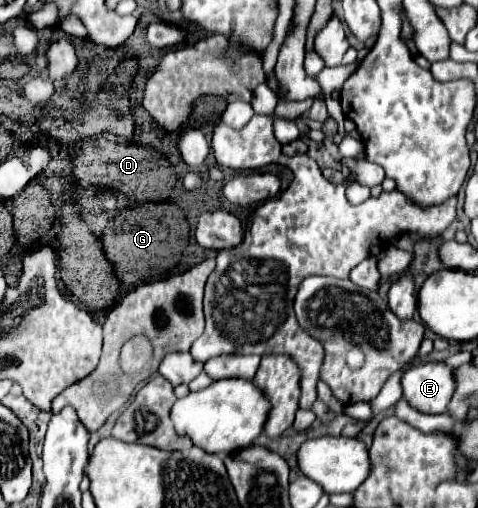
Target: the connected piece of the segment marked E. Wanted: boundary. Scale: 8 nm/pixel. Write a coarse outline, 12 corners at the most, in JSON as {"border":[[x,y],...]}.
{"border":[[443,361],[405,371],[403,397],[423,413],[445,413],[455,373]]}

